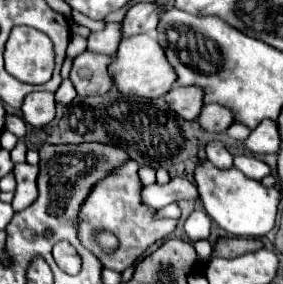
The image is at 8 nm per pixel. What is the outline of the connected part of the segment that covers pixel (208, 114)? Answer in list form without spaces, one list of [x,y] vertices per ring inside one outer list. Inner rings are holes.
[[[205,105],[197,117],[197,123],[209,133],[223,133],[233,123],[233,117],[223,105]]]

